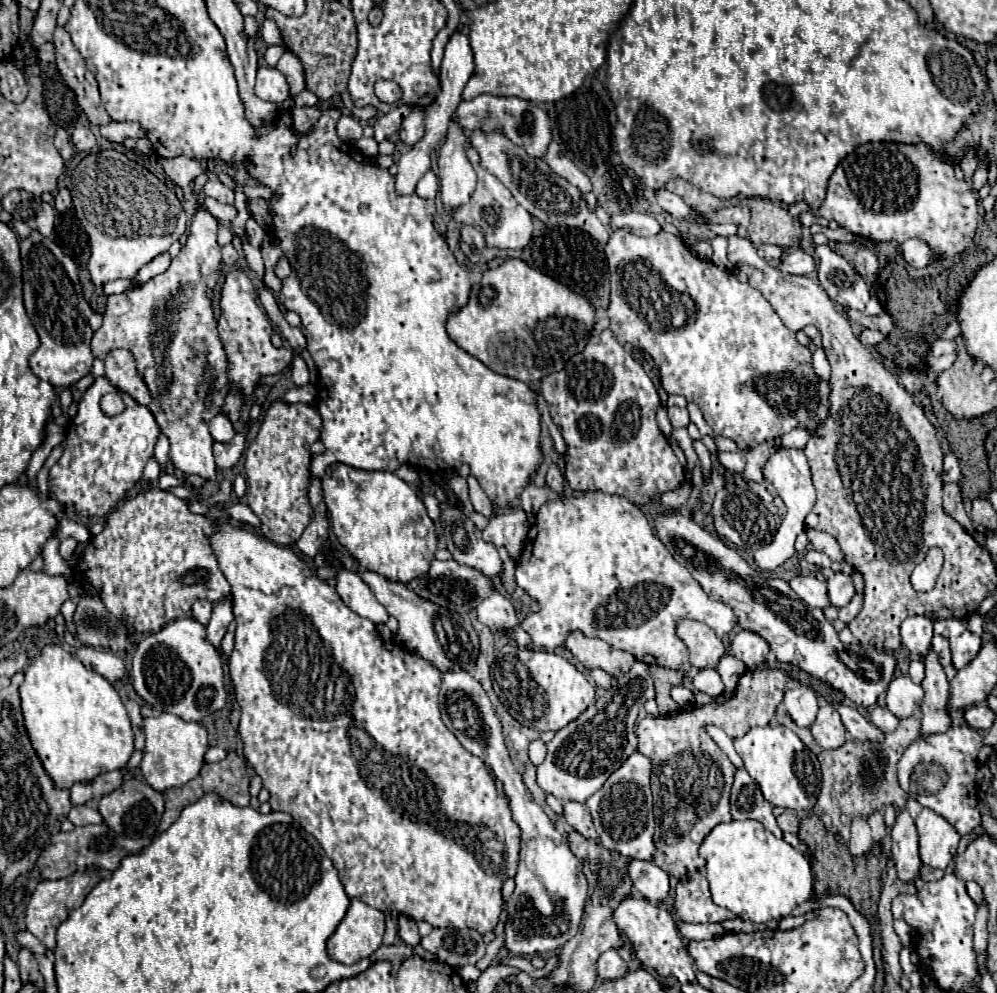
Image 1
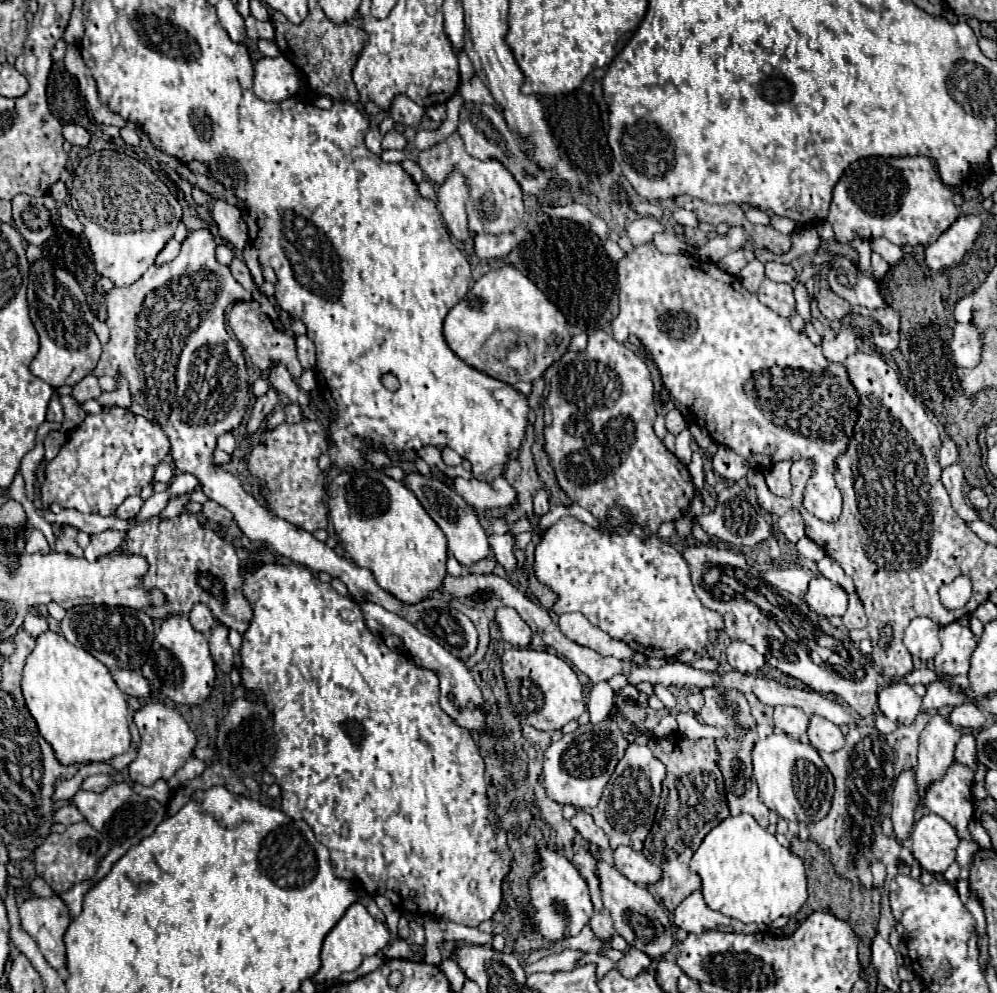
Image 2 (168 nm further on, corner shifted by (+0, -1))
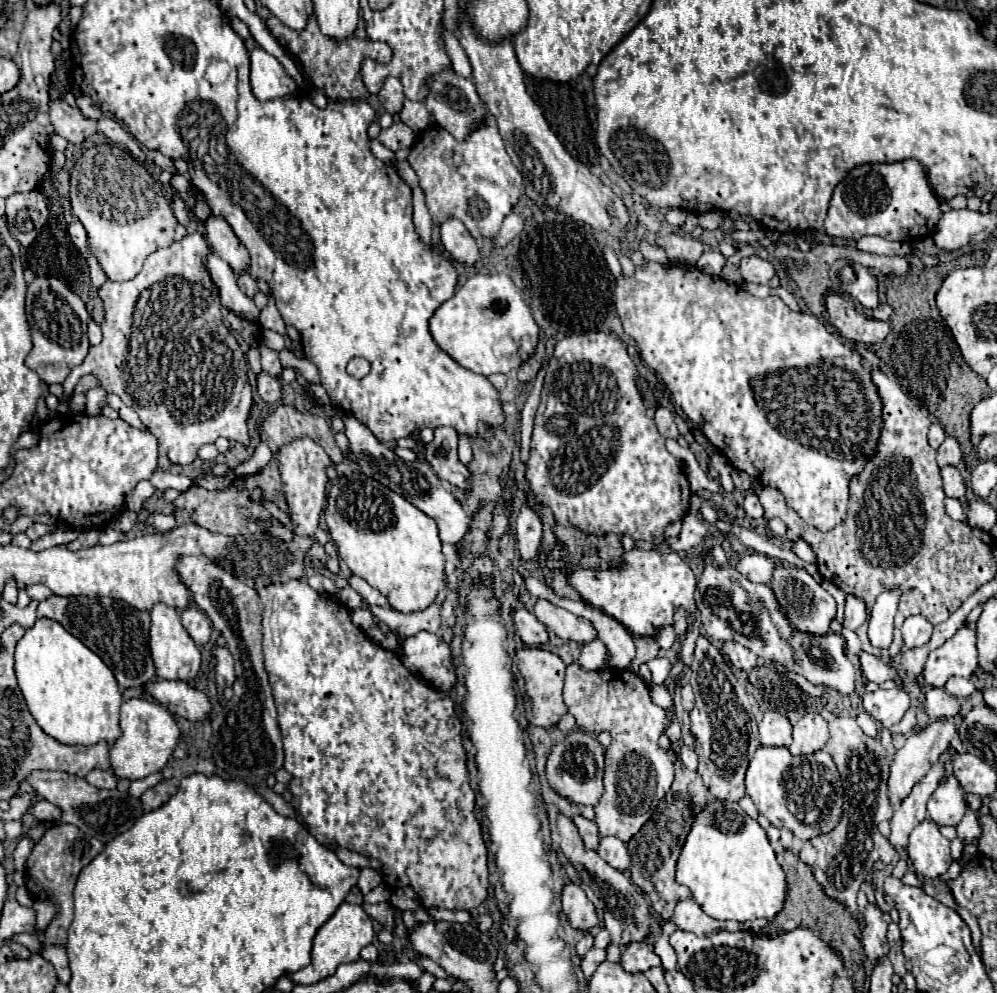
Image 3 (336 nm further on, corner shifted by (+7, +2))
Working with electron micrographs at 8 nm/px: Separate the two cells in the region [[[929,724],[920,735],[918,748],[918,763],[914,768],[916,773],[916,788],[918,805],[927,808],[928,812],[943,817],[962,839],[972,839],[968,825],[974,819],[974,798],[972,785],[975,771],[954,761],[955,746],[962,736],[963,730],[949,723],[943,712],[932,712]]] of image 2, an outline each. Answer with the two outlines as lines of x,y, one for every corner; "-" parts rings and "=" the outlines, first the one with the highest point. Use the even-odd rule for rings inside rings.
945,713
931,714
929,724
920,735
918,763
914,768
919,806
924,805
925,792
929,786
945,778
947,770
954,762
955,746
963,733
962,729
949,723
=
953,762
945,778
931,784
925,792
924,805
928,812
943,817
962,839
972,839
968,825
974,819
972,785
974,769

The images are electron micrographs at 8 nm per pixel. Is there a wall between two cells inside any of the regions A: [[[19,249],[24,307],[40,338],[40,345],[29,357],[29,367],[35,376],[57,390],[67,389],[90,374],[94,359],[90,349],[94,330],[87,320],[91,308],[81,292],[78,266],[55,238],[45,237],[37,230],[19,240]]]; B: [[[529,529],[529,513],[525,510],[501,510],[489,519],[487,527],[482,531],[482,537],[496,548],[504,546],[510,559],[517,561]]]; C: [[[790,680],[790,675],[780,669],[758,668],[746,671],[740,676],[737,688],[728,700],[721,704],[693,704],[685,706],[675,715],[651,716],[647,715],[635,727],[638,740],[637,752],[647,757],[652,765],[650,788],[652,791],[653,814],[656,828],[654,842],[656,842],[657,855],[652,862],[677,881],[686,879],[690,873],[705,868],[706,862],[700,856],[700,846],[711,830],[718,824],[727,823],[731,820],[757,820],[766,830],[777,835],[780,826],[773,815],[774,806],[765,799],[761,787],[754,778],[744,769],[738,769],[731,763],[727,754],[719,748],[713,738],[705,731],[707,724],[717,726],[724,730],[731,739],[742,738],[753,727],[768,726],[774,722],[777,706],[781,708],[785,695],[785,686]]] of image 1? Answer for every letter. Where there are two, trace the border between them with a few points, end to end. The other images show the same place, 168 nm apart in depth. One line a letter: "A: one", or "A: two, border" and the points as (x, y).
A: one
B: one
C: two, border (737, 768), (729, 795), (729, 811), (732, 819)

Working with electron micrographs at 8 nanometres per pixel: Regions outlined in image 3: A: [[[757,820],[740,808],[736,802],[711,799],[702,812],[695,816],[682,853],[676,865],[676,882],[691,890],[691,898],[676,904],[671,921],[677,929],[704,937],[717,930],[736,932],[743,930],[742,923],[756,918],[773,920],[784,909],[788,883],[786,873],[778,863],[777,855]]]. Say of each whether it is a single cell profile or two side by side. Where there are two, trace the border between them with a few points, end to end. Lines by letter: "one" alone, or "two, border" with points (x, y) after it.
A: two, border (691, 898), (704, 912), (712, 917), (720, 920), (736, 920), (741, 923)

